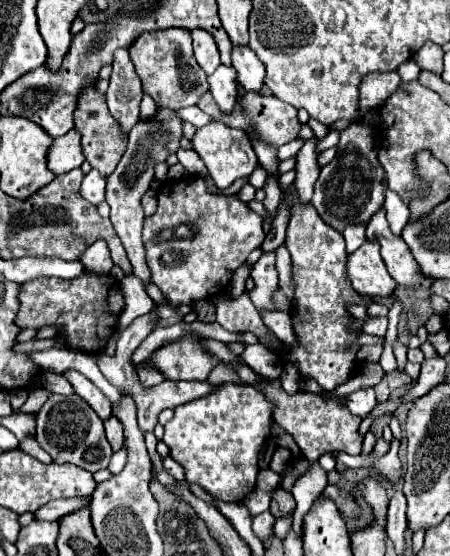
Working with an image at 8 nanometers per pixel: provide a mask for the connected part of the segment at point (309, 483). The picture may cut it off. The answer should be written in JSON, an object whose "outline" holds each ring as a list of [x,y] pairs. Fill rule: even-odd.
{"outline":[[[315,462],[311,472],[303,474],[301,478],[295,480],[291,494],[297,502],[295,514],[293,514],[293,532],[301,538],[303,536],[303,518],[309,512],[309,508],[313,506],[313,502],[321,496],[323,488],[327,486],[327,474],[325,470]]]}

